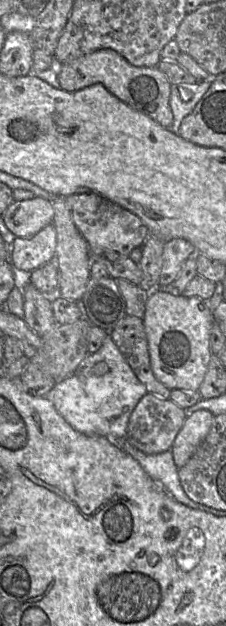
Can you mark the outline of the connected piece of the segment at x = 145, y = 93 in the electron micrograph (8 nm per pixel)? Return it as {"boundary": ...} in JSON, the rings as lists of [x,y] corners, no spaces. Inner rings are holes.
{"boundary":[[[100,49],[84,55],[73,61],[56,65],[60,88],[67,92],[75,92],[91,86],[102,84],[111,94],[134,110],[141,112],[155,120],[164,128],[170,128],[173,123],[173,114],[170,108],[171,83],[158,67],[136,67],[112,49]]]}

